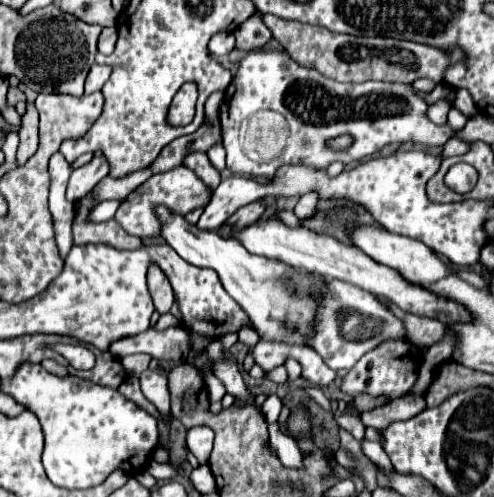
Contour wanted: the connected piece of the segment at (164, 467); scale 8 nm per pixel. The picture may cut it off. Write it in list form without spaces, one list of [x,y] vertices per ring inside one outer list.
[[[149,461],[147,471],[159,479],[159,481],[169,481],[173,477],[177,477],[177,469],[171,463],[157,463],[157,461]]]

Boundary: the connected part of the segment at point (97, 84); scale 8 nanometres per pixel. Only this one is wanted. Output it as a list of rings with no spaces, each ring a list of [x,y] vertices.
[[[93,65],[87,75],[87,81],[85,81],[85,95],[101,91],[101,87],[107,79],[109,79],[109,67],[107,65]]]

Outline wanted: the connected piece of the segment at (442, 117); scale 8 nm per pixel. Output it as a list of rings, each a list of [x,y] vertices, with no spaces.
[[[441,99],[441,101],[437,101],[437,103],[433,103],[433,105],[429,107],[429,119],[431,119],[433,123],[437,123],[437,125],[443,125],[443,123],[447,121],[449,109],[451,109],[451,103],[445,101],[445,99]]]

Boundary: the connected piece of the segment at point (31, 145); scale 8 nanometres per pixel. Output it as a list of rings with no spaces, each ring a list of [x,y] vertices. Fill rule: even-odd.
[[[27,105],[27,113],[23,115],[23,125],[19,129],[19,149],[17,149],[17,165],[25,165],[25,161],[39,147],[39,117],[35,105]]]

